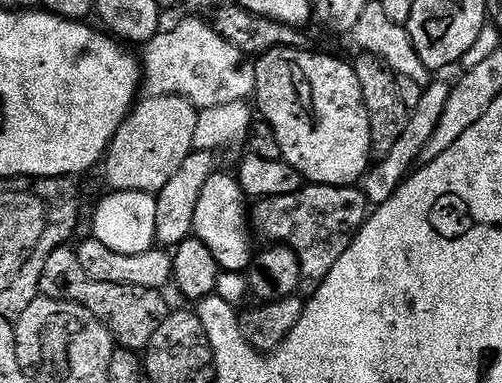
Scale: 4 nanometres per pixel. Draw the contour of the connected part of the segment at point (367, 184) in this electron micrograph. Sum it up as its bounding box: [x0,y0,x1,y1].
[360,81,450,207]

